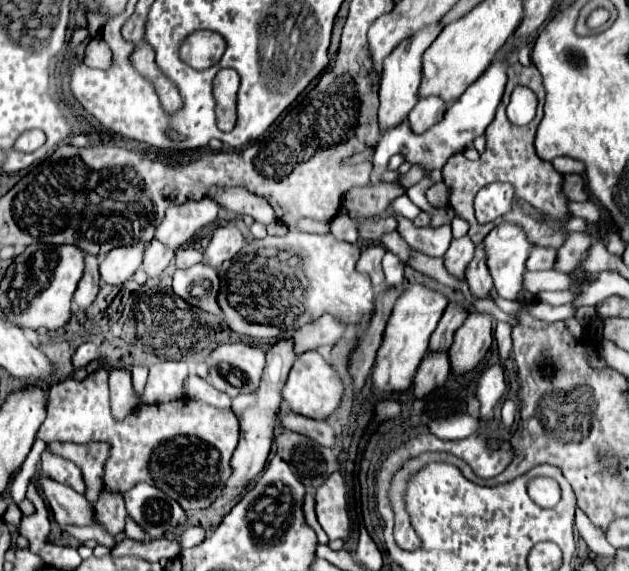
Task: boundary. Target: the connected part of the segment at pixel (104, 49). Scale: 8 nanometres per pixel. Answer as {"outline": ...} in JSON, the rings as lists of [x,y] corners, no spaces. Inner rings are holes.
{"outline":[[[91,41],[85,47],[85,57],[83,63],[87,67],[95,67],[95,69],[107,69],[111,65],[111,53],[109,47],[103,41]]]}

